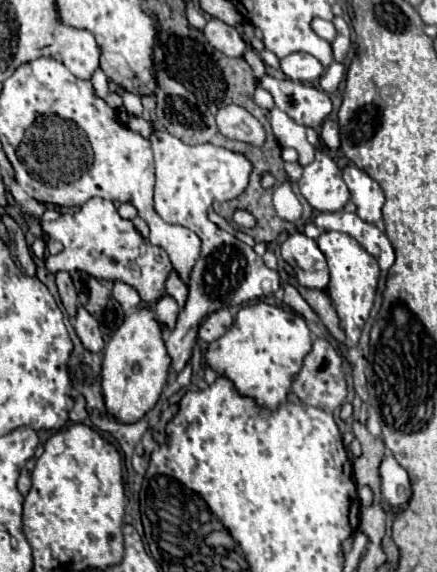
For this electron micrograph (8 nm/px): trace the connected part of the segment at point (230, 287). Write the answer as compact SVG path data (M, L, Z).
M155 130L151 134L151 146L155 154L155 210L167 224L181 224L193 230L201 238L201 256L191 272L189 282L189 298L185 308L179 312L179 320L171 336L165 340L169 358L171 358L171 374L179 374L189 356L191 348L197 340L197 330L205 322L209 314L219 308L233 308L241 306L259 296L267 296L277 292L279 288L279 274L269 270L261 256L253 252L245 242L237 240L233 234L217 228L208 218L208 211L215 198L237 198L251 174L251 164L243 154L235 154L231 150L213 146L213 144L199 144L187 146L179 138L167 134L165 130Z

